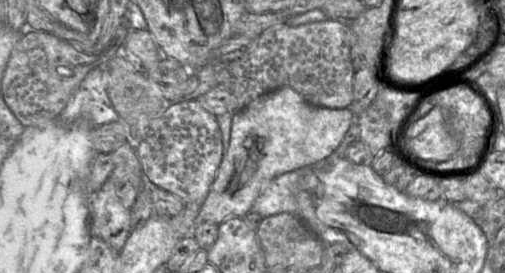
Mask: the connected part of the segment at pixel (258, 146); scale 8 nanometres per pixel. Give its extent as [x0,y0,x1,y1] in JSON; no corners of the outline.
[195,86,355,224]

